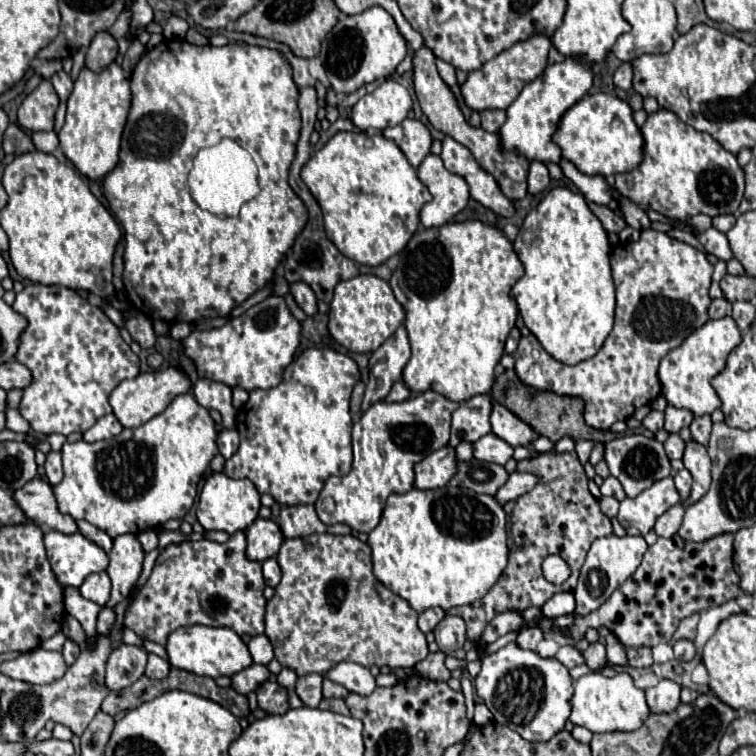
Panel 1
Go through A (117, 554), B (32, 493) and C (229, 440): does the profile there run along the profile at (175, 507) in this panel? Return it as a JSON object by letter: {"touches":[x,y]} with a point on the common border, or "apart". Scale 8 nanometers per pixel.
{"A":{"touches":[126,533]},"B":{"touches":[58,508]},"C":{"touches":[217,443]}}

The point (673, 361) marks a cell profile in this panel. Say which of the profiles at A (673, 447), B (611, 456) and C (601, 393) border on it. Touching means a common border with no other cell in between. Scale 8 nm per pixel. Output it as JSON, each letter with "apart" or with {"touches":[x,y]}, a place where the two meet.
{"A":"apart","B":"apart","C":{"touches":[673,349]}}

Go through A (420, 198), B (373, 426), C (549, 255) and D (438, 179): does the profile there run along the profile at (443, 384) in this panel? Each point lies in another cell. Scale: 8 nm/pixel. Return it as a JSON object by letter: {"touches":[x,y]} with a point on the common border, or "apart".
{"A":{"touches":[408,242]},"B":{"touches":[438,393]},"C":{"touches":[517,279]},"D":{"touches":[439,225]}}

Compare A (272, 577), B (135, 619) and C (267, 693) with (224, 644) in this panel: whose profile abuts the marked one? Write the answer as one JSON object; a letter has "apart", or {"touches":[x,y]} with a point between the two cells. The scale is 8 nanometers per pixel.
{"A":"apart","B":{"touches":[203,624]},"C":"apart"}

